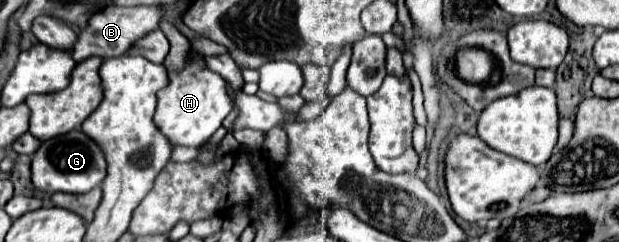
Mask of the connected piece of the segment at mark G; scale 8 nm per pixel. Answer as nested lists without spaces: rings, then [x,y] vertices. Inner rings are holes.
[[[71,131],[67,135],[43,141],[37,153],[33,153],[33,163],[31,163],[31,181],[37,189],[45,193],[87,193],[93,187],[101,185],[105,179],[105,157],[97,143],[89,139],[81,131]]]

